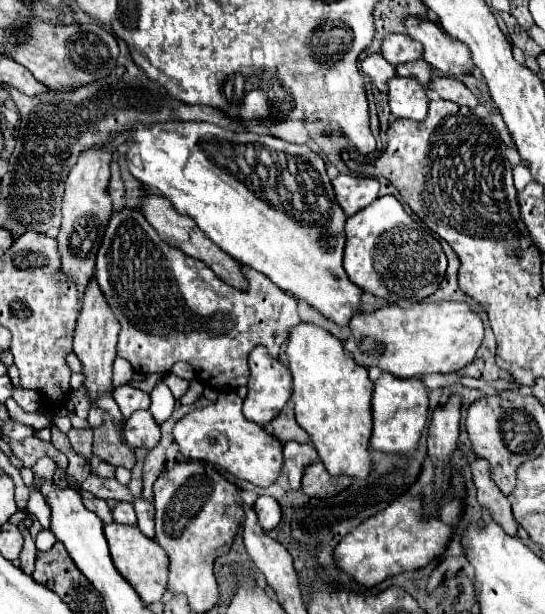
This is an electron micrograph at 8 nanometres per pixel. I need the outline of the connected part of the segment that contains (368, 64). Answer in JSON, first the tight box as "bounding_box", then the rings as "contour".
{"bounding_box":[362,54,396,92],"contour":[[[370,54],[368,58],[364,58],[362,60],[362,72],[372,80],[372,84],[380,92],[386,92],[386,82],[396,76],[394,66],[388,64],[382,54]]]}

